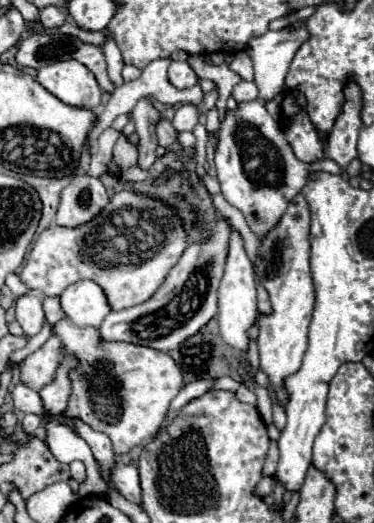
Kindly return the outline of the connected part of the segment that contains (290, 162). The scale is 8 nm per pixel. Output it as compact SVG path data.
M258 99L252 103L238 103L234 111L226 111L218 129L214 163L222 195L230 205L244 213L250 229L258 237L274 229L290 199L304 187L310 171L322 169L328 173L342 173L342 169L332 159L322 159L314 165L298 161L284 137L284 131Z

